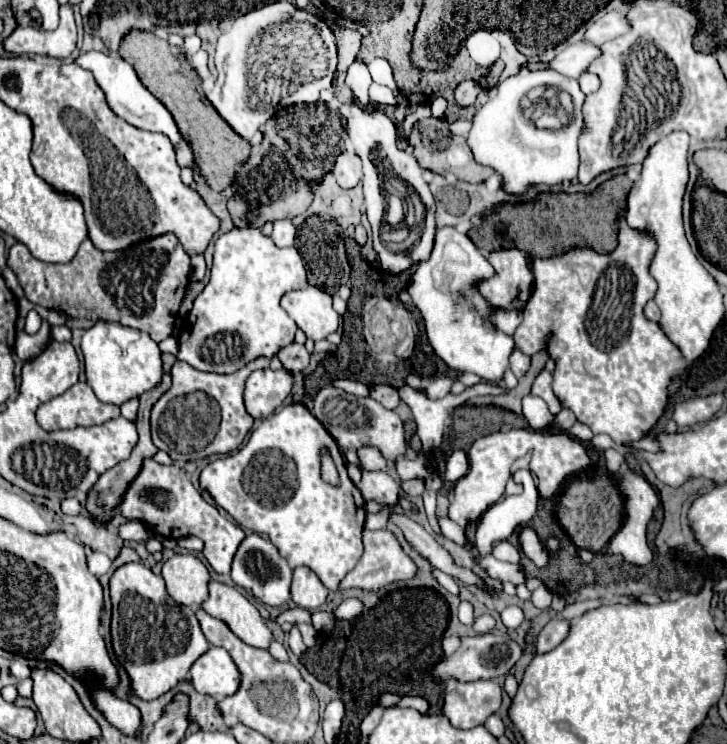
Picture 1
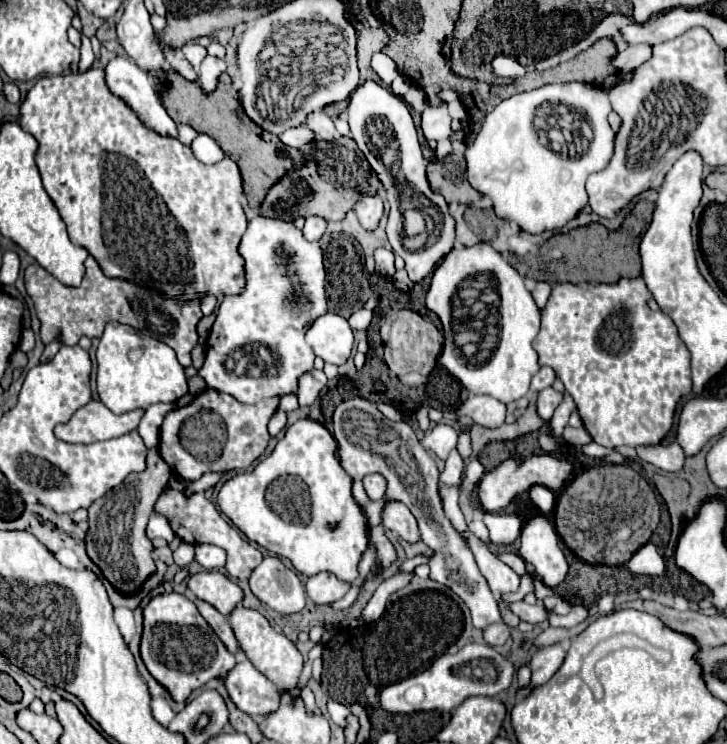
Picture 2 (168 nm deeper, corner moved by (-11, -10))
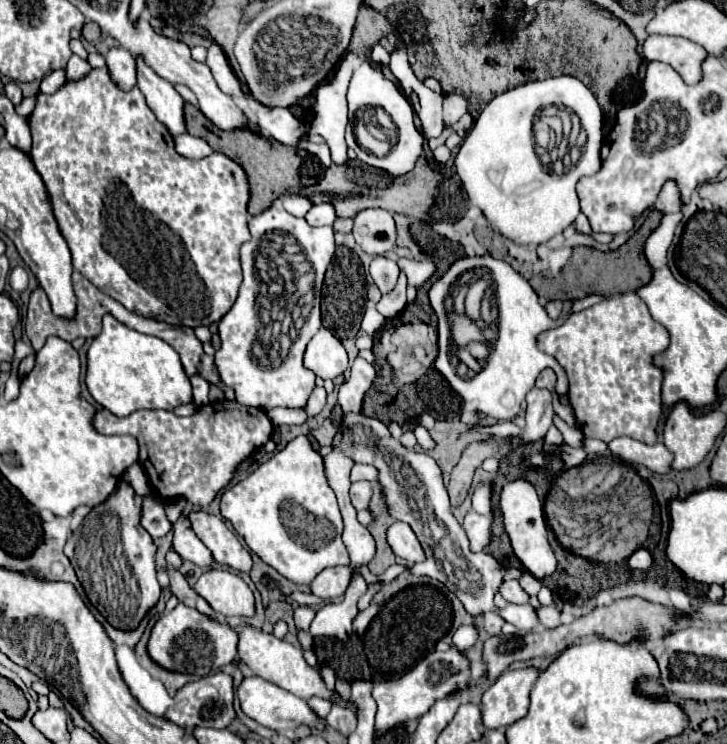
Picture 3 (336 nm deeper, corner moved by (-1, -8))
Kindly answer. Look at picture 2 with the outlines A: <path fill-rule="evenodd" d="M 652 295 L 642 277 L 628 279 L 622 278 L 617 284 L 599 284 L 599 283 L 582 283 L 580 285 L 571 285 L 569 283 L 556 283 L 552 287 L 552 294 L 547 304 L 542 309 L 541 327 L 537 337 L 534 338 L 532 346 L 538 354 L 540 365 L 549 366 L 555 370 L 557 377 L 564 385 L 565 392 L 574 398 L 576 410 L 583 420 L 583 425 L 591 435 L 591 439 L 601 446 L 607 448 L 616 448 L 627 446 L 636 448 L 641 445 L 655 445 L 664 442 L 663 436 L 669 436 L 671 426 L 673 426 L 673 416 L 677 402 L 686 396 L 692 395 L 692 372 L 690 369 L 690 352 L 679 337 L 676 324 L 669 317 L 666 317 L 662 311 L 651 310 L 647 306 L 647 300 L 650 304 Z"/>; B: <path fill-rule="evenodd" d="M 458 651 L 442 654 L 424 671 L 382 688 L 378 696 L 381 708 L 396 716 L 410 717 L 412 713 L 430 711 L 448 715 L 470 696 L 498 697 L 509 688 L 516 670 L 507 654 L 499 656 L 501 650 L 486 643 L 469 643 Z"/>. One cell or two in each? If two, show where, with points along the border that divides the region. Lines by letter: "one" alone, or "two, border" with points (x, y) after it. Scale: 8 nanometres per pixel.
A: one
B: one

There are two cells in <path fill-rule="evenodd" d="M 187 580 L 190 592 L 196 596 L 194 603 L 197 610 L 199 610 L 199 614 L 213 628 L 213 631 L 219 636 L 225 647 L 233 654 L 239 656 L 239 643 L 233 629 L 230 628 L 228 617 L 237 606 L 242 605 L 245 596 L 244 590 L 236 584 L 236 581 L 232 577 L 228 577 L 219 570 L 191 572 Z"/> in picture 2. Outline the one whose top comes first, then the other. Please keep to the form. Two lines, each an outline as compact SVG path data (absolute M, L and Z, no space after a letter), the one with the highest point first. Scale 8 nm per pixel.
M219 570L191 572L187 580L190 592L197 599L209 602L224 616L229 617L231 612L243 603L244 590L232 577Z
M197 597L194 599L194 603L197 610L199 610L199 614L213 628L213 631L219 636L225 647L233 654L239 656L239 643L233 629L230 628L228 616L224 616L215 607L211 606L209 602L204 602L204 600L197 599Z

